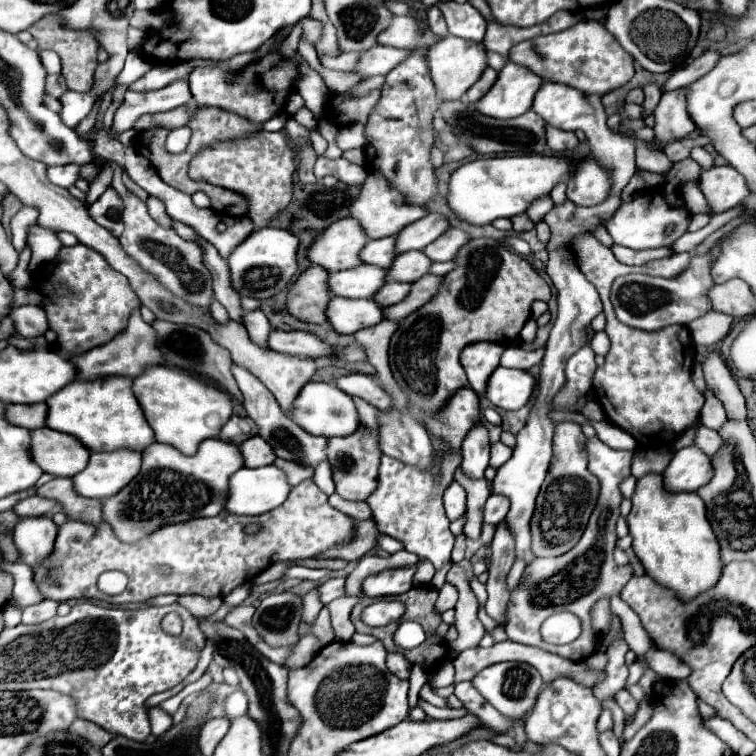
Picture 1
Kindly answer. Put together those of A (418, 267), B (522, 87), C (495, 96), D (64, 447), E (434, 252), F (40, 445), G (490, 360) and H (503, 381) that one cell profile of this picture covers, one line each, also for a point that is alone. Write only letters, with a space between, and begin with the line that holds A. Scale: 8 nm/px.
A
B C
D F
E
G
H

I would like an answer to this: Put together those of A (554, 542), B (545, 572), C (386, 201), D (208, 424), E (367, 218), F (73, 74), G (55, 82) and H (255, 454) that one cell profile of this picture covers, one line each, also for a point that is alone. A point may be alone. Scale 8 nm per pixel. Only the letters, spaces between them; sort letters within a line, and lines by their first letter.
A
B
C E
D
F
G
H

